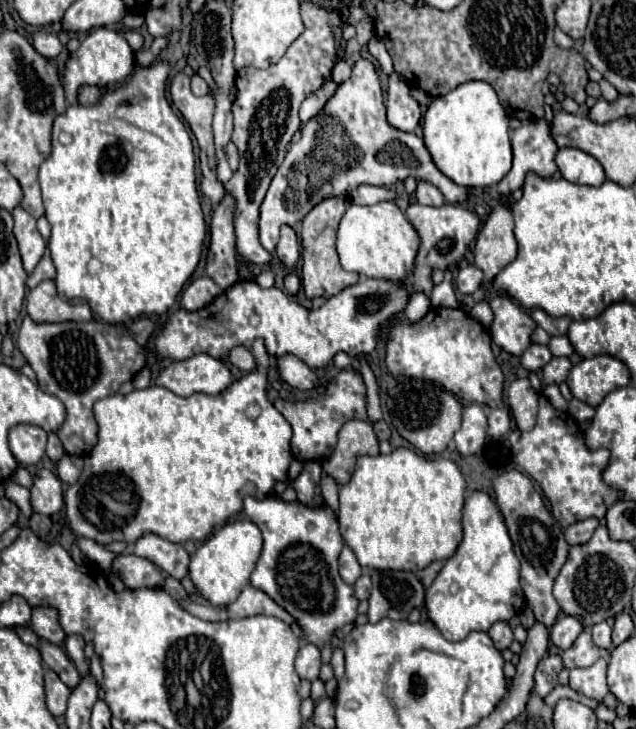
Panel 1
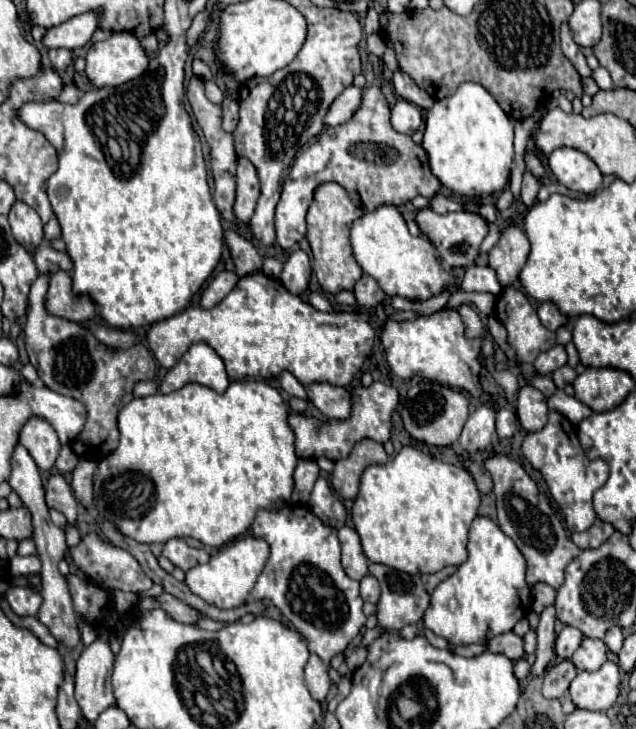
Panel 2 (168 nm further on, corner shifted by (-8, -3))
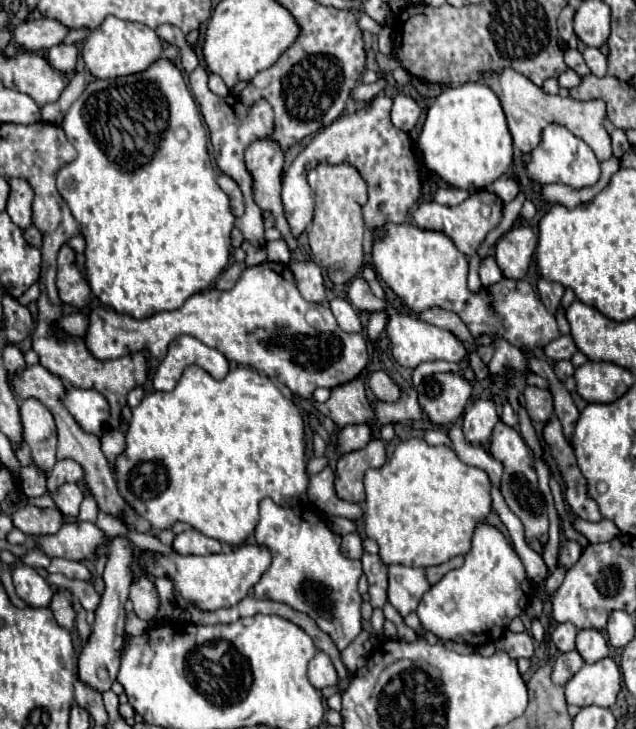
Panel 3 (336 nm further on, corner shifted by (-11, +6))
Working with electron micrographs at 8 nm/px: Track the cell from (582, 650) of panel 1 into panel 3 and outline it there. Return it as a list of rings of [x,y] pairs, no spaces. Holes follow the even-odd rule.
[[[584,629],[576,637],[576,649],[586,663],[594,663],[608,655],[608,641],[596,629]]]

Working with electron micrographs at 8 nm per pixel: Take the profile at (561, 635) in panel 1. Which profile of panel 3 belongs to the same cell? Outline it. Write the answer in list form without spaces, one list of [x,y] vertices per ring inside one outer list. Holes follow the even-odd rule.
[[[560,623],[552,633],[552,641],[562,653],[566,653],[566,651],[572,651],[576,647],[576,635],[578,635],[576,625]]]

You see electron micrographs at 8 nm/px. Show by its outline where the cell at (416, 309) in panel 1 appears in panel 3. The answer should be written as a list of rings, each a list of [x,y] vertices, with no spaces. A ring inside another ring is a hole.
[[[484,257],[482,263],[480,263],[478,273],[480,273],[480,281],[482,281],[484,287],[490,287],[490,285],[494,285],[494,283],[498,283],[502,279],[502,271],[496,265],[494,257]]]

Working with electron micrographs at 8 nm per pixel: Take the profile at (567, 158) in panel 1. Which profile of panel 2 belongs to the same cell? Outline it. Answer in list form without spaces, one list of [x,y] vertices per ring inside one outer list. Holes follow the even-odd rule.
[[[557,148],[547,156],[547,168],[555,174],[559,184],[575,192],[593,194],[601,188],[603,174],[583,152],[575,148]]]

